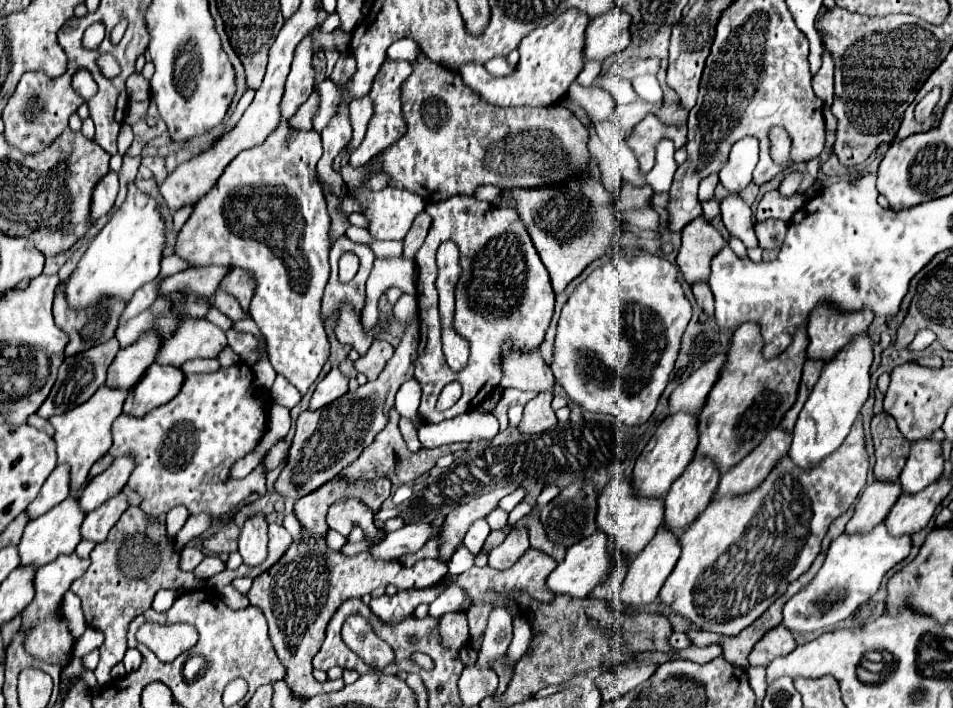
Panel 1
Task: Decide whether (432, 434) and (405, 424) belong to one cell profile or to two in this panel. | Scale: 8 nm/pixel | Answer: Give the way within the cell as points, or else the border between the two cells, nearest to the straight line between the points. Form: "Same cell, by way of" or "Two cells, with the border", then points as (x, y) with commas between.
Two cells, with the border (423, 448), (422, 443), (420, 443), (418, 433), (420, 427), (423, 424), (425, 424), (426, 421)

